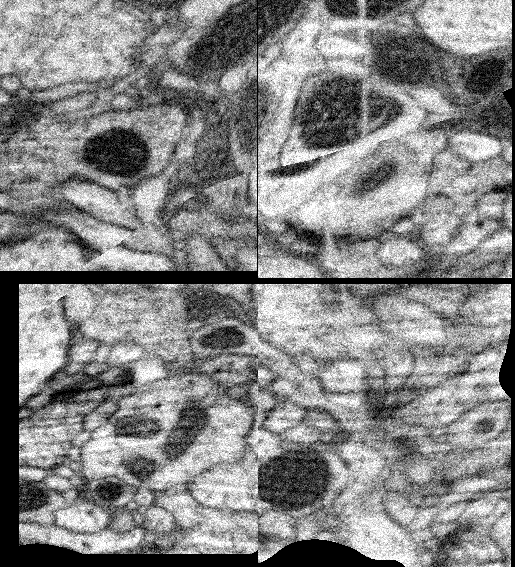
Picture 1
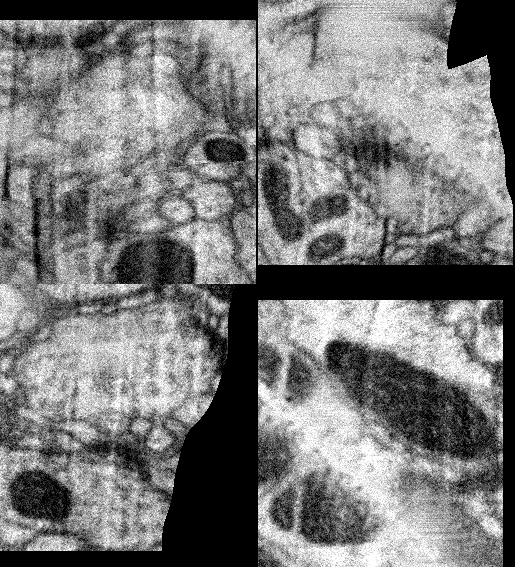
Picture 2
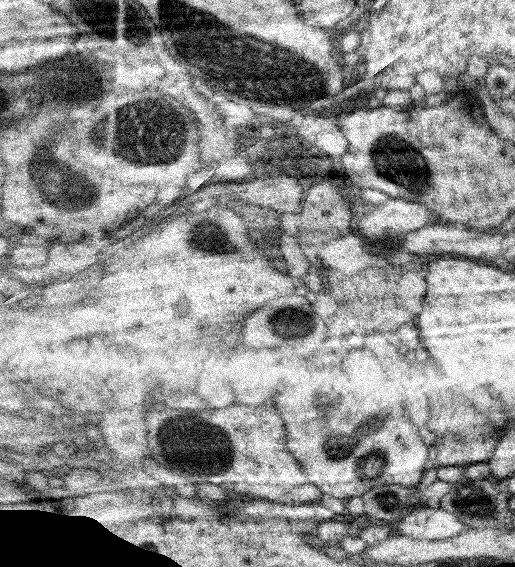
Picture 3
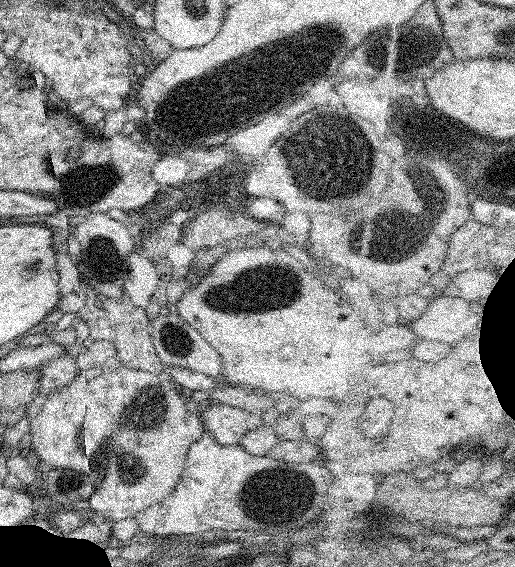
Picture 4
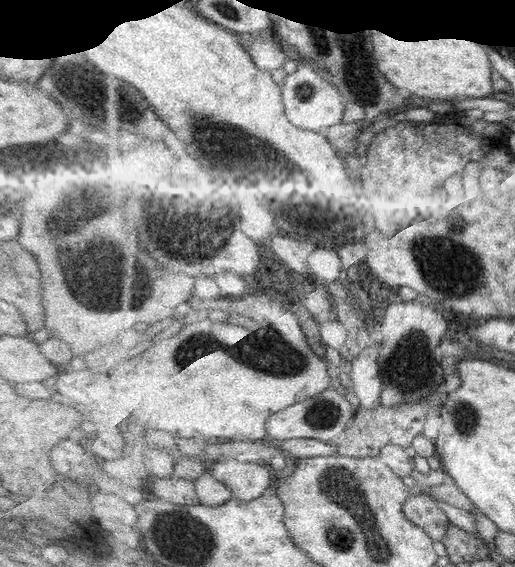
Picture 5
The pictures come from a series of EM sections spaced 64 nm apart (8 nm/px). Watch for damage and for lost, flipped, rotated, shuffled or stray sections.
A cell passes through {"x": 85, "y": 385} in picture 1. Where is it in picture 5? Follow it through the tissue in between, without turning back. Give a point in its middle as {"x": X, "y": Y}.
{"x": 461, "y": 547}

